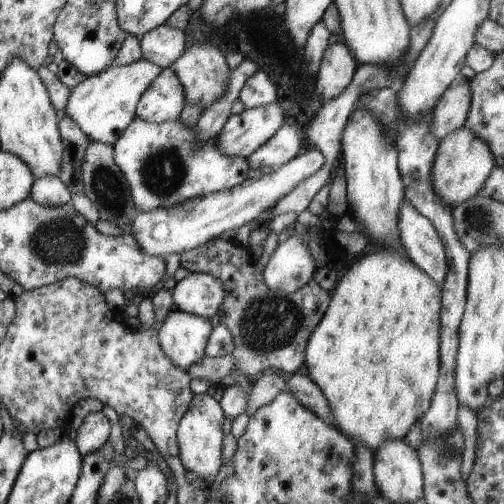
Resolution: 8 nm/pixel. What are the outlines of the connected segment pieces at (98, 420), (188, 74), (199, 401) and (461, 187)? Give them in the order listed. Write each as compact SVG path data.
M101 411L88 414L77 430L75 442L79 452L84 456L99 450L108 441L110 433L110 420Z
M206 42L192 44L190 48L184 49L183 56L178 58L171 67L186 87L187 102L200 106L202 112L215 105L227 93L227 86L231 80L230 68L226 64L224 52L212 44Z
M195 394L195 399L191 403L186 416L179 423L178 444L179 457L182 460L184 469L195 478L203 480L207 487L215 482L218 470L224 464L222 456L222 422L224 422L223 406L220 406L210 394Z
M468 126L454 130L442 142L439 142L438 152L432 164L432 186L434 192L452 208L462 205L482 193L482 188L491 176L495 165L495 155L491 146L484 142L480 135L474 134Z

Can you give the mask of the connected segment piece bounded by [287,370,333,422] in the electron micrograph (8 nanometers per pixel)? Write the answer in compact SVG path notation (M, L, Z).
M305 371L295 373L288 380L288 391L294 394L294 397L310 411L313 411L318 417L329 422L332 420L332 410L330 409L325 393L313 382Z

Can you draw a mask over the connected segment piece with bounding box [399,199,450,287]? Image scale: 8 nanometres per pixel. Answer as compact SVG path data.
M405 199L399 207L399 234L412 262L442 287L444 278L450 272L446 244L431 219L420 214Z

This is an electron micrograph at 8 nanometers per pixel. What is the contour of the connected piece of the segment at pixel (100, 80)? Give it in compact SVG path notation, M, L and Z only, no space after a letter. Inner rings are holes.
M144 57L134 64L112 65L103 73L87 76L84 82L72 88L63 112L80 125L90 141L113 145L122 136L127 126L135 120L135 110L138 108L140 97L162 72L163 67L156 66L156 63Z

